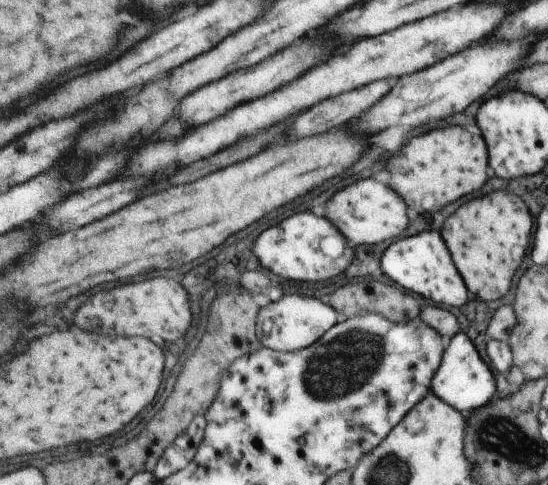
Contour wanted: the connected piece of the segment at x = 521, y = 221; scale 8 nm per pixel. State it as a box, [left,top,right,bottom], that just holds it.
[443,192,531,300]

